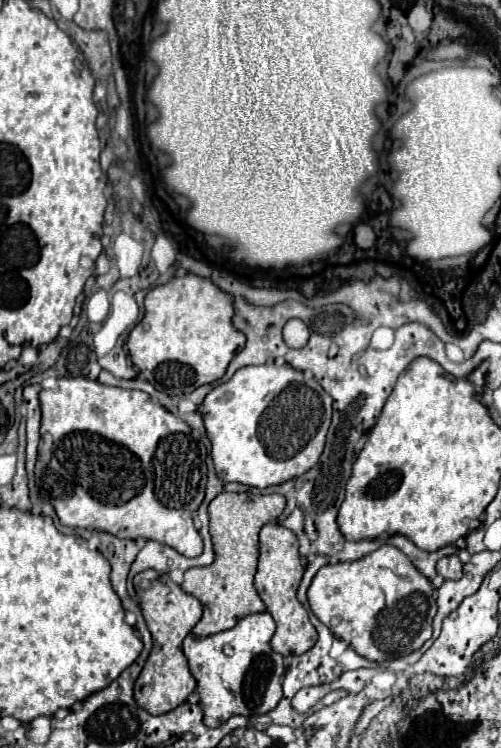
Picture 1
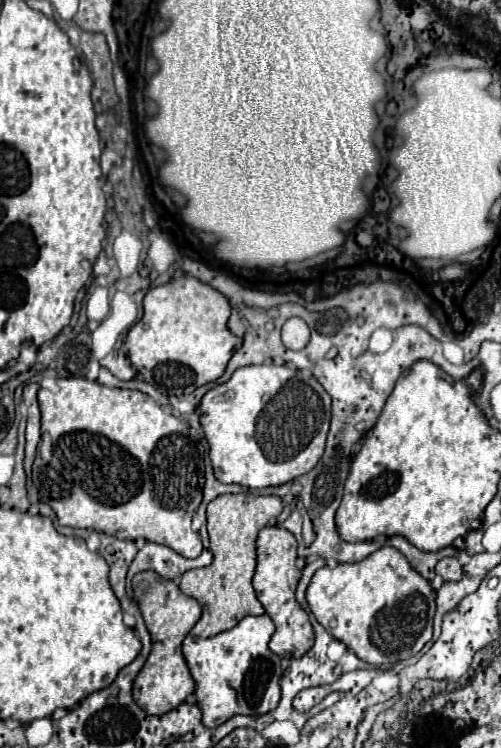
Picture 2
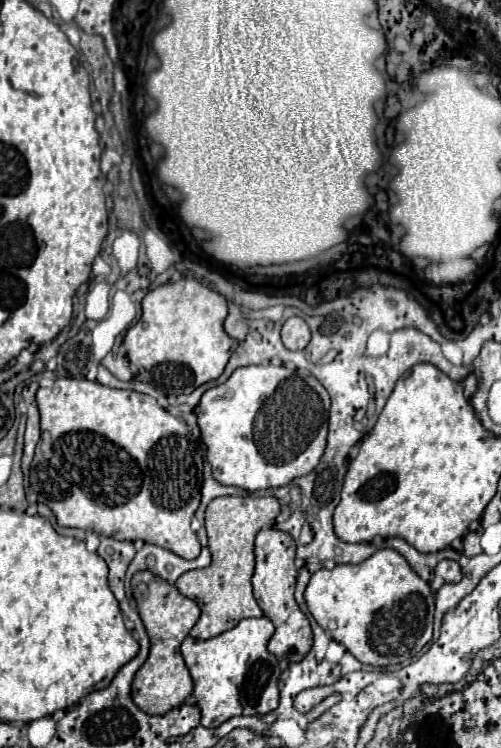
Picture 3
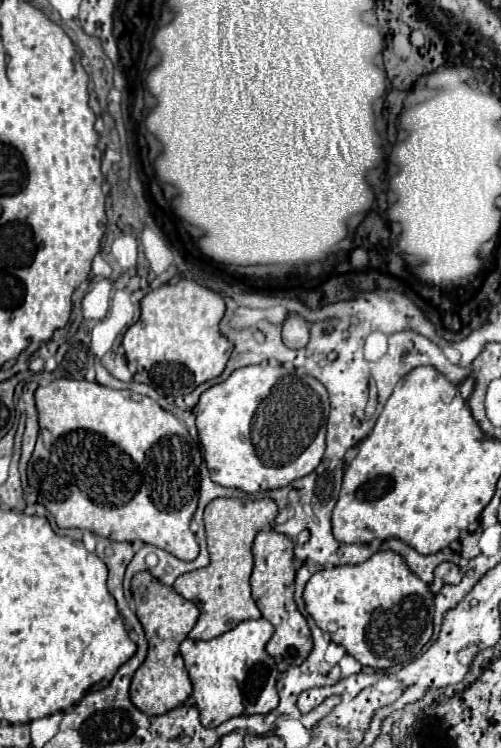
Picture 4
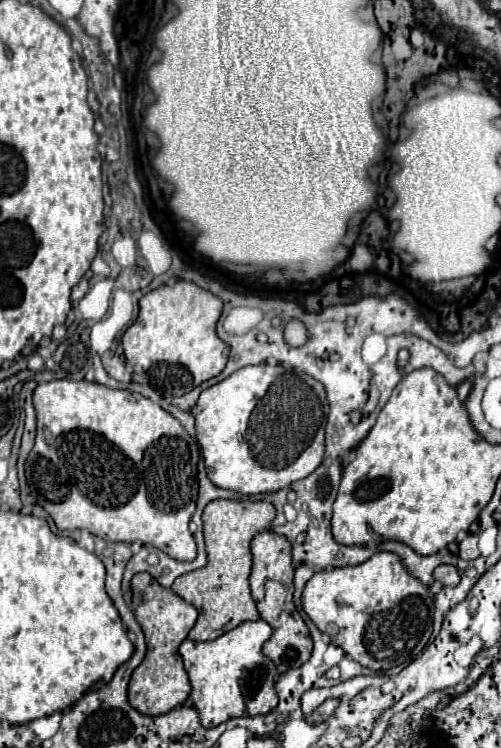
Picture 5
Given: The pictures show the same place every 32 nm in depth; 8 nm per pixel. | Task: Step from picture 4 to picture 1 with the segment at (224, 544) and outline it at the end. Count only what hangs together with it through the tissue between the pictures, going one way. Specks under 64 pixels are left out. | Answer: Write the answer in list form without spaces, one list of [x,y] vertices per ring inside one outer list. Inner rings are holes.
[[[224,492],[210,502],[208,506],[210,536],[216,560],[210,566],[186,570],[184,582],[180,584],[182,590],[198,598],[204,608],[200,622],[192,628],[192,634],[212,636],[234,628],[236,622],[248,614],[258,614],[266,610],[264,602],[260,600],[254,588],[254,574],[258,562],[258,532],[264,524],[276,522],[284,506],[286,500],[280,494],[262,496],[252,492],[240,492],[240,494]]]

